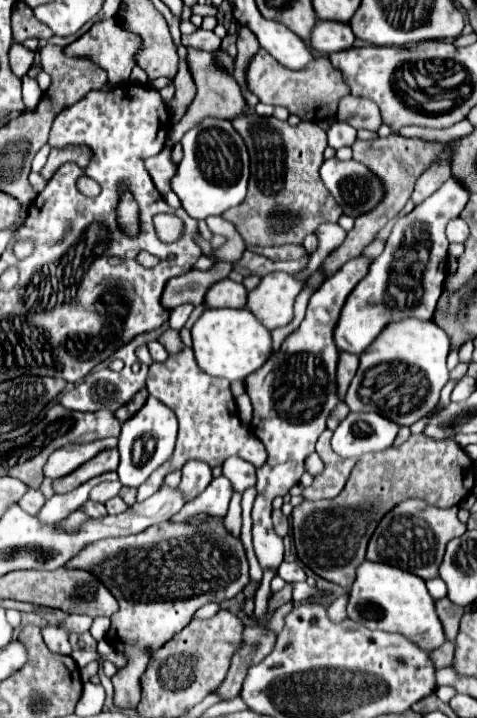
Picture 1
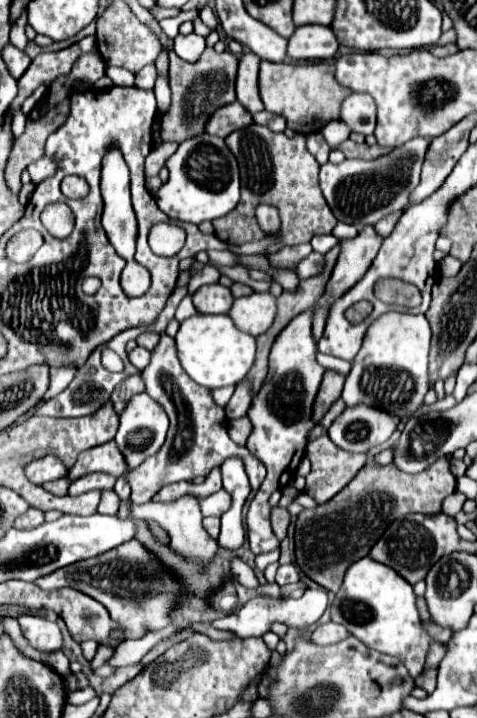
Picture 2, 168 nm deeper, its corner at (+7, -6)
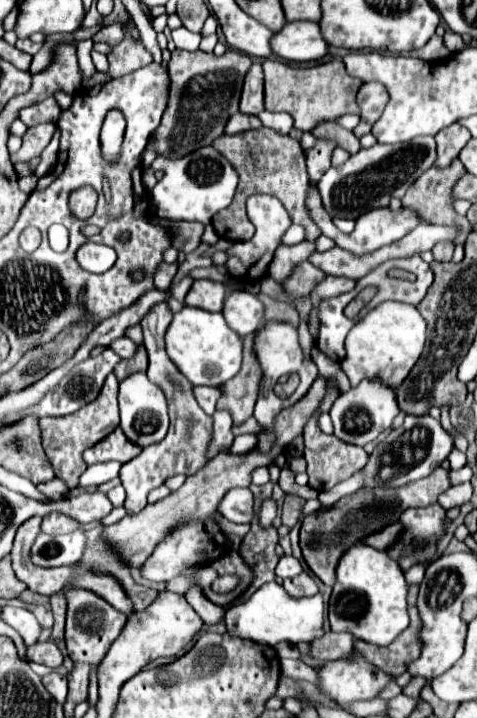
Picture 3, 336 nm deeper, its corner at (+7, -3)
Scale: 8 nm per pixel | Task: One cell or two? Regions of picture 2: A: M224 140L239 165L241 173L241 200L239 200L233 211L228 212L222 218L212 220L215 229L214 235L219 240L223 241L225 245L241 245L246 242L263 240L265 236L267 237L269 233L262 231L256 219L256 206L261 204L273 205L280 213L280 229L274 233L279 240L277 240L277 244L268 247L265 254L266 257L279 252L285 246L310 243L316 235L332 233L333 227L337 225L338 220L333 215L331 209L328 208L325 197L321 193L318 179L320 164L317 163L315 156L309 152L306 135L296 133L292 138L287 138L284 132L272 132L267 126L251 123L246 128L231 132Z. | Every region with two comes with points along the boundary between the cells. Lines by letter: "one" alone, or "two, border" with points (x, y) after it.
A: one

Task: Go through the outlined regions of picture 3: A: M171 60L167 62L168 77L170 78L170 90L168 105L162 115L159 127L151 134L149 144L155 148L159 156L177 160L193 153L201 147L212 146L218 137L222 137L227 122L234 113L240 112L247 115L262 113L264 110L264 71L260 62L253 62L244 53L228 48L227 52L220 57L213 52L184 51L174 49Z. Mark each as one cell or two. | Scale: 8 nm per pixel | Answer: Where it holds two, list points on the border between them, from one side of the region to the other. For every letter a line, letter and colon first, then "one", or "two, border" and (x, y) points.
A: two, border (252, 63), (243, 79), (239, 98), (240, 111)

